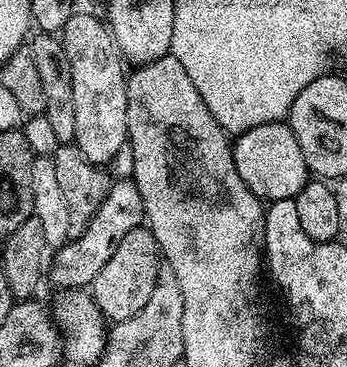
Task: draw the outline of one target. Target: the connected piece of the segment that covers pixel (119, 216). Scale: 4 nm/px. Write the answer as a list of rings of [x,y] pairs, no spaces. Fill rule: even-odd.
[[[114,179],[109,185],[107,198],[103,198],[103,206],[95,214],[95,218],[83,230],[79,237],[70,239],[68,244],[62,244],[53,254],[53,265],[49,267],[48,283],[54,284],[54,289],[67,288],[88,289],[92,285],[95,274],[107,266],[111,254],[119,250],[119,242],[123,242],[131,230],[142,227],[145,219],[143,210],[143,194],[139,194],[139,186],[130,179]]]

